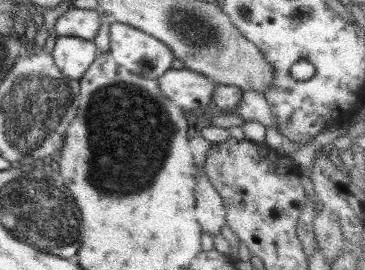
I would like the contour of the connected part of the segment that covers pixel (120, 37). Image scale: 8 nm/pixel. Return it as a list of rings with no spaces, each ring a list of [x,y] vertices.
[[[110,21],[108,53],[125,70],[155,81],[170,69],[172,52],[143,31]]]

